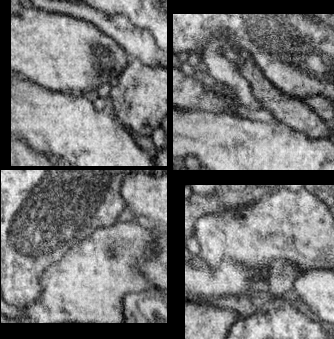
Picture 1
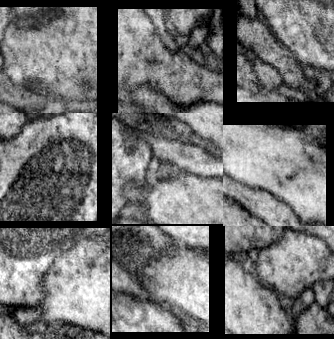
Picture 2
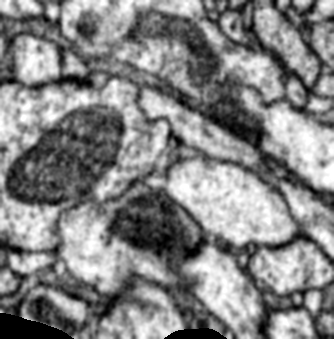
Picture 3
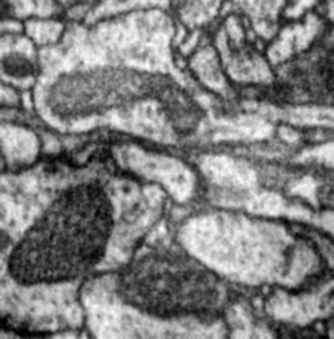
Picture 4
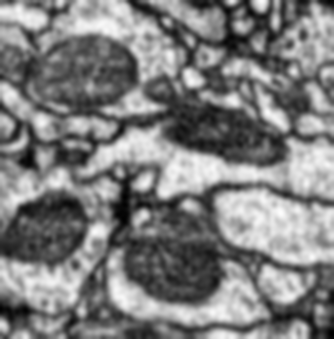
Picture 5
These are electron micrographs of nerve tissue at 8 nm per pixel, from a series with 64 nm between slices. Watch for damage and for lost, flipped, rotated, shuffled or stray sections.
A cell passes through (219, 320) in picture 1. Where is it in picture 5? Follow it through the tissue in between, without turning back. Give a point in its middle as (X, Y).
(2, 126)

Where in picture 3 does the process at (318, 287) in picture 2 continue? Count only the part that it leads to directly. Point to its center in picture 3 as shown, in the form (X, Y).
(314, 298)

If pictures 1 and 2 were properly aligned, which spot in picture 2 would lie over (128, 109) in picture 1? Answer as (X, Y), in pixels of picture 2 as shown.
(278, 272)

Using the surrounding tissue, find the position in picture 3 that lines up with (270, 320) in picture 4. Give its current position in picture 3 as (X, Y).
(251, 280)

